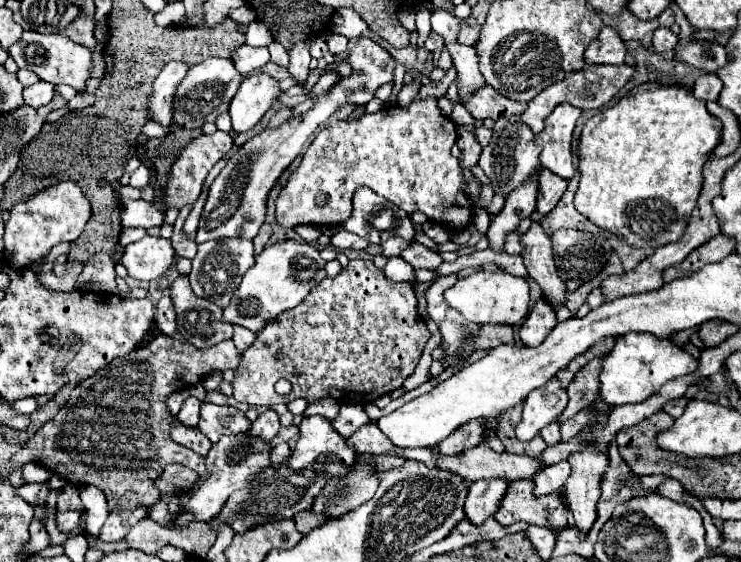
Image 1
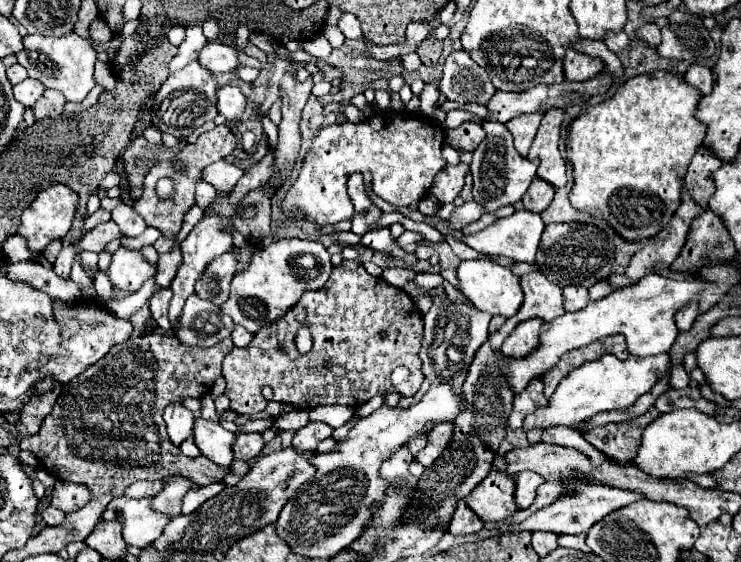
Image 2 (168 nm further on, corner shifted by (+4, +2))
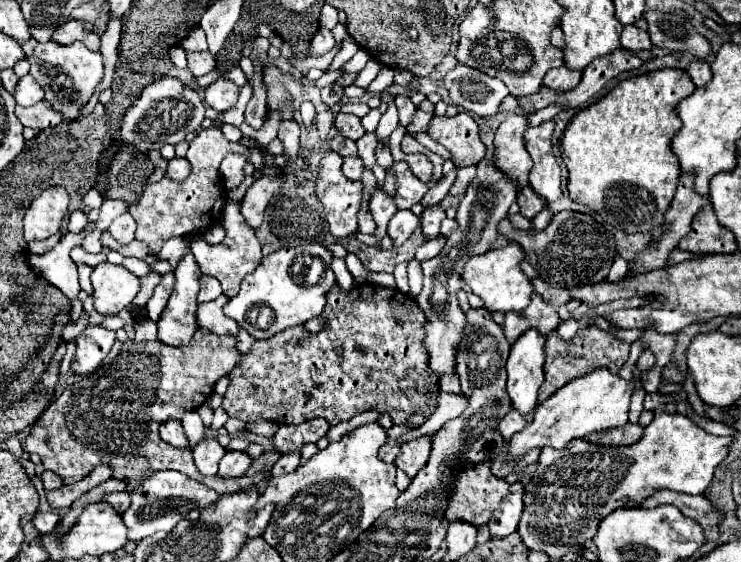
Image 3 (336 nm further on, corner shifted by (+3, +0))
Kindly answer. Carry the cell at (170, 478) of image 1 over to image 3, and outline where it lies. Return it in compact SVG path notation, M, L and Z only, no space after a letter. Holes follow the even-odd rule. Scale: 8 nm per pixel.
M114 492L114 494L106 494L102 498L104 502L108 502L116 512L124 512L128 508L128 492Z

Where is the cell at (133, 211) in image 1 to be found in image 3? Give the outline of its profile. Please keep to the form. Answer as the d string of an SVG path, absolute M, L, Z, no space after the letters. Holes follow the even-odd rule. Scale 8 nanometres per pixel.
M130 214L118 216L118 218L110 224L110 228L108 228L108 232L112 234L112 238L118 240L118 242L122 242L122 244L128 244L128 242L134 240L134 230L136 230L136 222L132 220Z

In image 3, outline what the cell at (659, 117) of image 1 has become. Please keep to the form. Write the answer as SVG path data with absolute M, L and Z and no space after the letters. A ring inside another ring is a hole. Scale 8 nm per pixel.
M664 68L626 78L598 102L580 110L564 130L560 146L562 162L568 168L570 198L578 204L590 206L608 224L626 234L652 232L652 228L660 226L660 218L664 218L664 210L668 210L668 202L672 202L680 178L680 164L668 148L668 140L680 128L680 118L676 118L674 108L694 90L696 86L684 70Z

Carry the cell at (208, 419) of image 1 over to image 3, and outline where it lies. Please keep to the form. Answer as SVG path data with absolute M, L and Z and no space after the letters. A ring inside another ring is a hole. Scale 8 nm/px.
M200 440L194 450L194 464L198 468L200 474L204 476L214 476L218 470L218 462L222 458L222 454L226 454L226 450L216 442L216 440Z

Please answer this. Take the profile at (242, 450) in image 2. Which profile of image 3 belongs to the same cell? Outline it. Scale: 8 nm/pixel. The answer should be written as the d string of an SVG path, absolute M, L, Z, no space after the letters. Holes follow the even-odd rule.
M226 452L224 458L220 460L218 476L222 476L222 478L244 476L246 470L250 468L250 462L252 462L252 458L244 452Z

